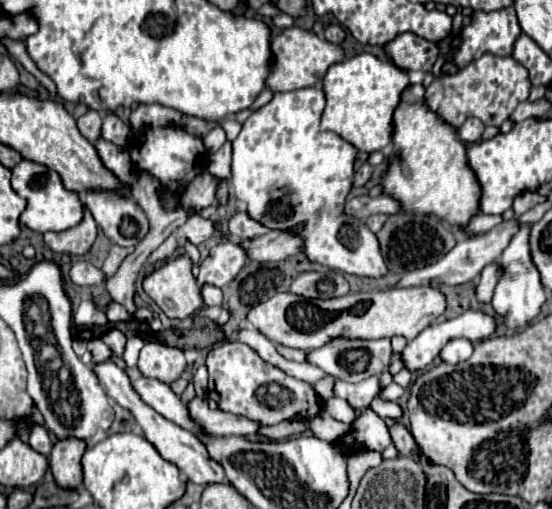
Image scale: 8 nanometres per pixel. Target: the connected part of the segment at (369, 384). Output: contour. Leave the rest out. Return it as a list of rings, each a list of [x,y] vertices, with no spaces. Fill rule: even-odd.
[[[369,377],[359,383],[345,383],[345,381],[335,383],[335,395],[347,399],[353,409],[369,407],[371,399],[377,393],[379,393],[379,379],[377,377]]]

